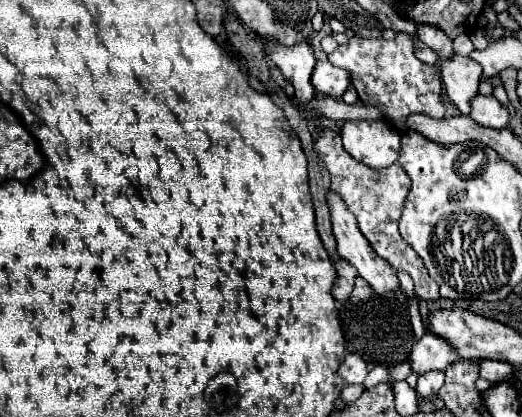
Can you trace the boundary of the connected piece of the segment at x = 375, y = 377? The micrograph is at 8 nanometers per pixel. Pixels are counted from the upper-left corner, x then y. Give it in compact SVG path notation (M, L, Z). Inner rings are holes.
M373 366L373 368L369 370L369 374L367 374L367 378L363 380L363 386L365 386L365 388L373 388L373 386L377 386L379 382L391 384L389 372L387 372L387 368L383 368L383 366Z

